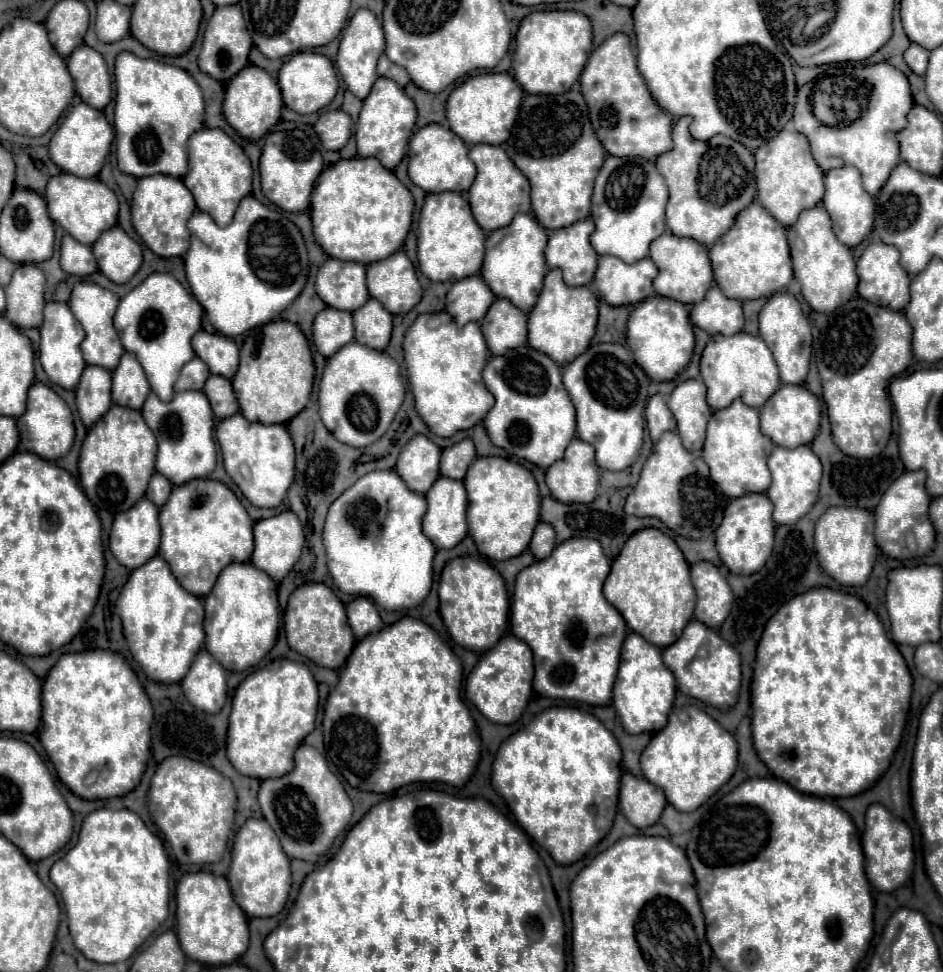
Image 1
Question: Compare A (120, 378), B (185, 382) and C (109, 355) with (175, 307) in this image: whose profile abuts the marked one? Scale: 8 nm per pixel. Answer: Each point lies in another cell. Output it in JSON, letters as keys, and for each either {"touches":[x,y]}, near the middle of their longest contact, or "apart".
{"A":{"touches":[142,367]},"B":{"touches":[179,373]},"C":{"touches":[115,327]}}

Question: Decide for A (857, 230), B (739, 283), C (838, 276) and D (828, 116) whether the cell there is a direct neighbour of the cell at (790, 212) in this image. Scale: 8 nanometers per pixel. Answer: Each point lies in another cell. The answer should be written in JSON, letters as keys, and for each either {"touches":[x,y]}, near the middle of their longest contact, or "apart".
{"A":{"touches":[824,187]},"B":{"touches":[770,213]},"C":{"touches":[803,211]},"D":{"touches":[809,148]}}

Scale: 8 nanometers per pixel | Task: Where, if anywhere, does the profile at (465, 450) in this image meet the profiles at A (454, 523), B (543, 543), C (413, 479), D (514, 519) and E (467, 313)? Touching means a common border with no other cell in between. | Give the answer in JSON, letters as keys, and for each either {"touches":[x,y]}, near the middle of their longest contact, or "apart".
{"A":{"touches":[451,478]},"B":"apart","C":{"touches":[439,463]},"D":{"touches":[468,467]},"E":"apart"}

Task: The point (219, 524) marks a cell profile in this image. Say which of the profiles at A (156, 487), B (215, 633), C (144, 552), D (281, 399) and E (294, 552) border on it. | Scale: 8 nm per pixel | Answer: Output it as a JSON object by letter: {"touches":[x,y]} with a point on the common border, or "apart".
{"A":{"touches":[168,497]},"B":{"touches":[219,575]},"C":{"touches":[160,530]},"D":"apart","E":{"touches":[253,540]}}

